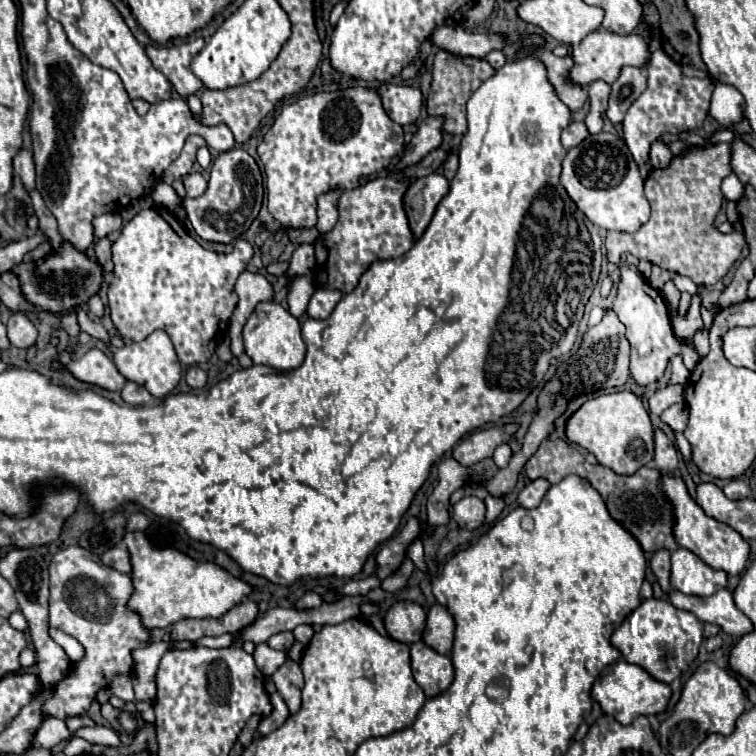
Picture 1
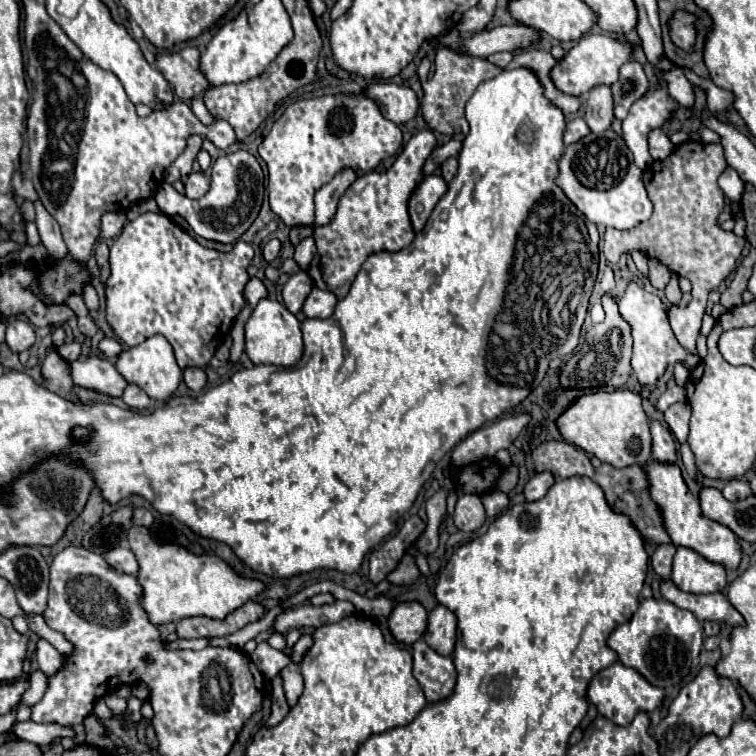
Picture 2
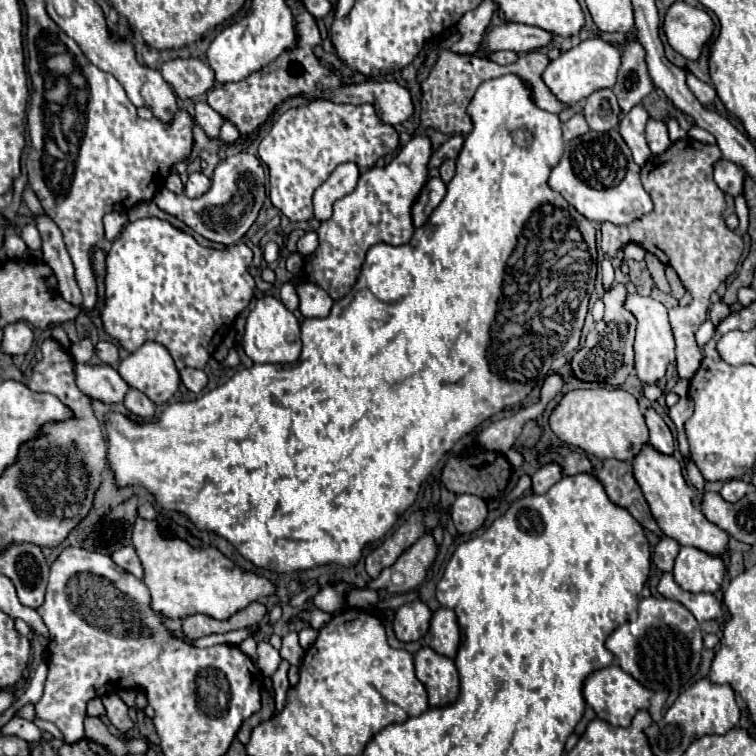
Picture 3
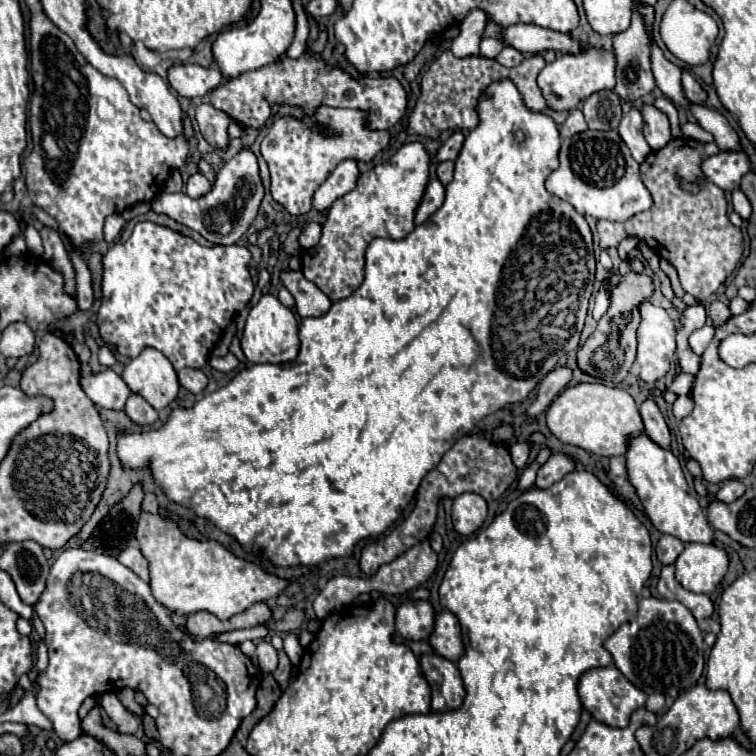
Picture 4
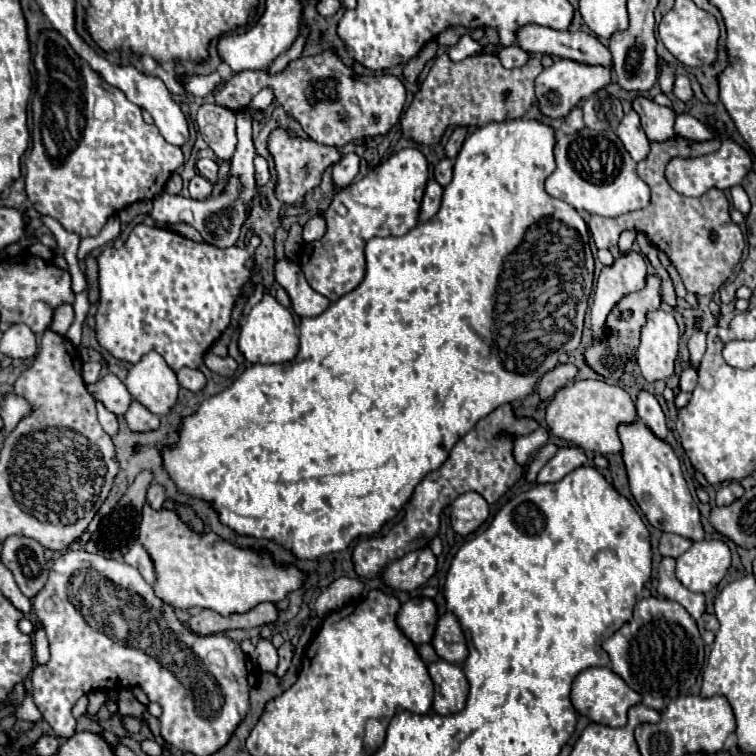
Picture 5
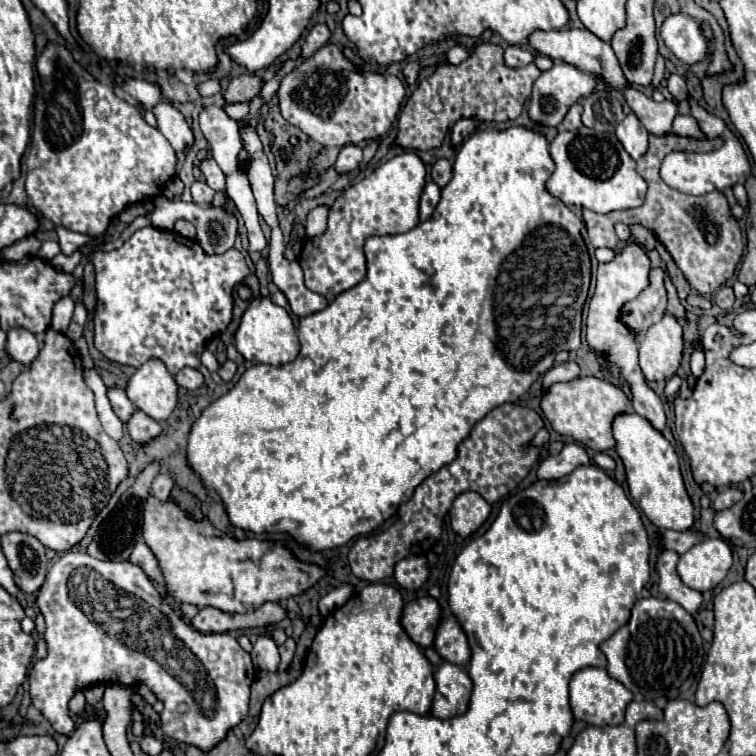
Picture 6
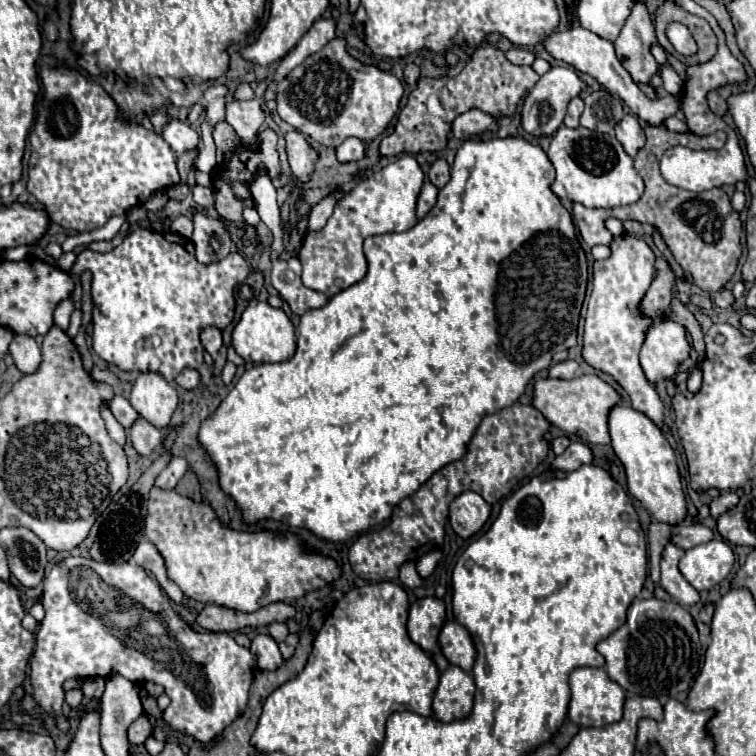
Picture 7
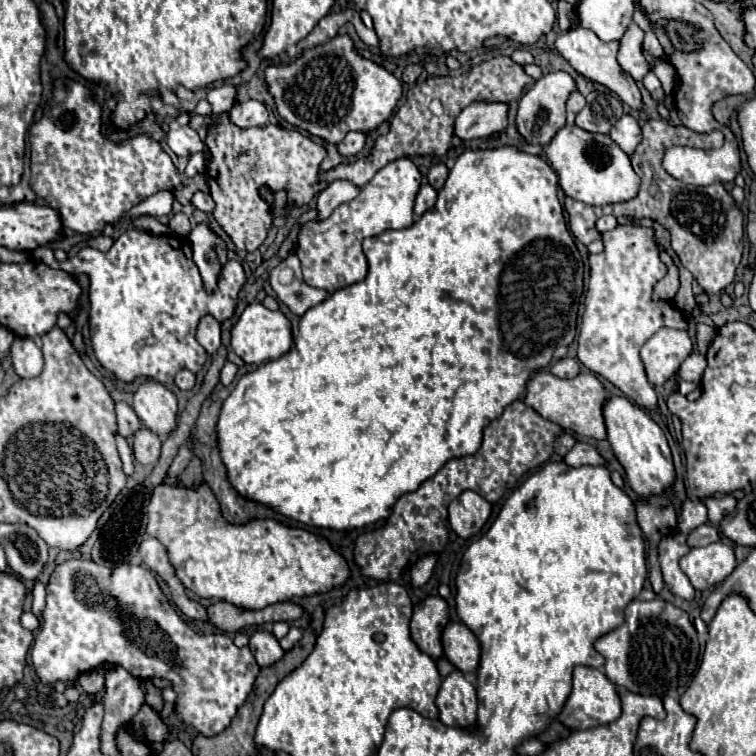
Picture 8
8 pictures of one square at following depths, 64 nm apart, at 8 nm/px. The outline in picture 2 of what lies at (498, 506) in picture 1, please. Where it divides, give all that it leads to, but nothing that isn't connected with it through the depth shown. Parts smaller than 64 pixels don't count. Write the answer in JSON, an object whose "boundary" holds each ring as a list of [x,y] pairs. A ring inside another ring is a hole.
{"boundary":[[[491,491],[482,497],[482,501],[489,517],[496,517],[508,506],[509,497],[503,492]]]}

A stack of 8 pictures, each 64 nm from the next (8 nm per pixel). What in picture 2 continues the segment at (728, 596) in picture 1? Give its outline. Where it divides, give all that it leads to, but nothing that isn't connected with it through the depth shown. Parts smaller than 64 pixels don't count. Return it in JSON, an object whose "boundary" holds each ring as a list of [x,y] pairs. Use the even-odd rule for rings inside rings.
{"boundary":[[[672,580],[662,582],[662,596],[676,604],[678,608],[690,610],[692,614],[696,614],[696,618],[700,622],[726,622],[728,626],[736,628],[736,626],[744,626],[744,618],[740,616],[740,612],[736,612],[736,608],[732,608],[732,604],[728,602],[728,598],[722,592],[714,592],[714,594],[688,594],[678,590]]]}

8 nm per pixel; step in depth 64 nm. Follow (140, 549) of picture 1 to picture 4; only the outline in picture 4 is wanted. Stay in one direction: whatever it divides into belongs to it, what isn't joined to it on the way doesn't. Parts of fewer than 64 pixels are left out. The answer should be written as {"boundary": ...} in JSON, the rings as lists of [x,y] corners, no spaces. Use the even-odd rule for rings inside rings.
{"boundary":[[[140,514],[136,540],[144,558],[148,560],[152,594],[156,602],[160,602],[172,614],[188,616],[204,610],[220,620],[228,620],[230,616],[244,612],[256,602],[276,598],[288,584],[278,576],[266,574],[256,564],[236,558],[216,540],[198,542],[186,538],[172,520],[158,514]]]}

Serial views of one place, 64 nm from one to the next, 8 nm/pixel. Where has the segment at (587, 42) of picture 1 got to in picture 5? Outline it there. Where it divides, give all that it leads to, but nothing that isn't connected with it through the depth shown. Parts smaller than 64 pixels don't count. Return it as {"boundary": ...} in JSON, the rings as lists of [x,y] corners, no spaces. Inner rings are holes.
{"boundary":[[[554,58],[554,64],[544,68],[540,76],[536,78],[536,98],[538,106],[546,116],[562,118],[566,116],[578,102],[588,98],[590,94],[598,92],[600,88],[606,88],[612,84],[612,70],[608,66],[588,66],[584,62],[566,60],[566,58]]]}

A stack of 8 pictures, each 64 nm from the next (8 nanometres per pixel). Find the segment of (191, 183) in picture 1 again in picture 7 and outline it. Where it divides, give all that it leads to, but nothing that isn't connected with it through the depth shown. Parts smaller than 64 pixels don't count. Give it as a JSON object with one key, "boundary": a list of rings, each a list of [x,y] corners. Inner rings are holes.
{"boundary":[[[196,184],[196,186],[192,188],[192,194],[194,194],[194,202],[196,202],[198,206],[208,208],[208,206],[214,204],[214,190],[208,188],[208,186],[200,186],[200,184]]]}

